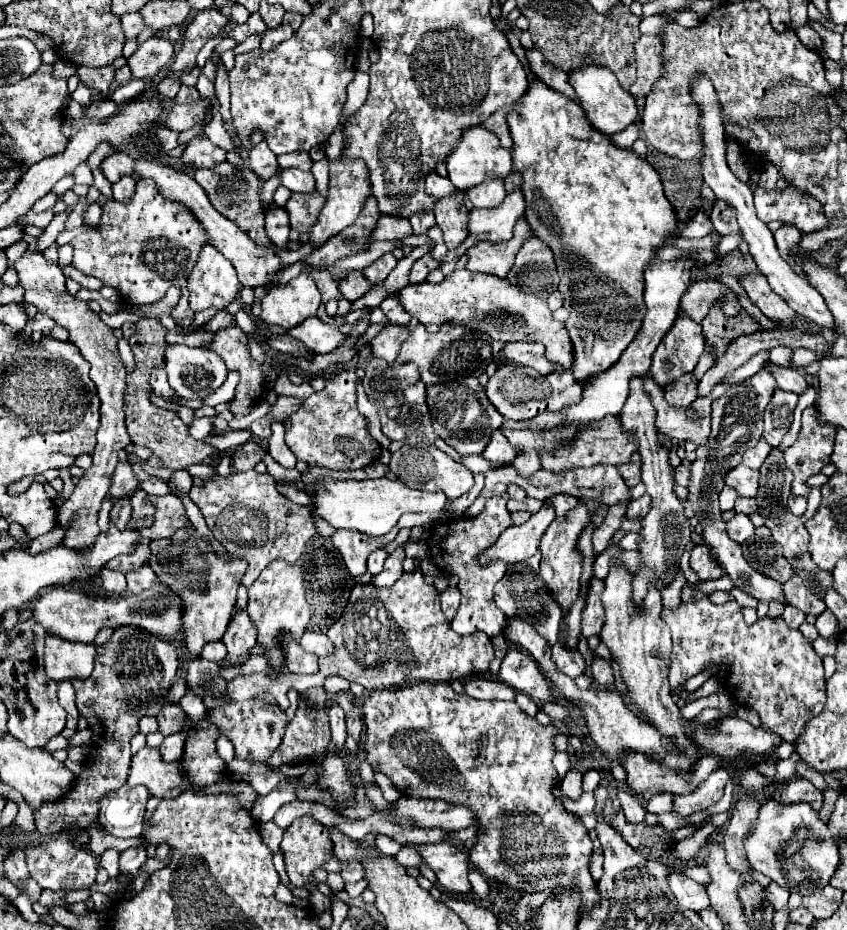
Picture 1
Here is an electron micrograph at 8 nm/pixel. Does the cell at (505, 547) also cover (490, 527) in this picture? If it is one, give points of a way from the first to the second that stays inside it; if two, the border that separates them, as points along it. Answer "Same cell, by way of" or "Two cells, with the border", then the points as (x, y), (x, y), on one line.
Two cells, with the border (479, 558), (483, 555), (484, 550), (490, 549), (490, 546), (493, 546), (510, 526), (513, 526)

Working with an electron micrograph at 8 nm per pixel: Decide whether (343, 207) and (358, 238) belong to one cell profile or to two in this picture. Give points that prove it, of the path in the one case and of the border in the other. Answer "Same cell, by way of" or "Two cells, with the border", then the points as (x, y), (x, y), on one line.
Two cells, with the border (317, 247), (325, 244), (328, 238), (351, 226), (362, 211), (366, 198), (371, 195)

